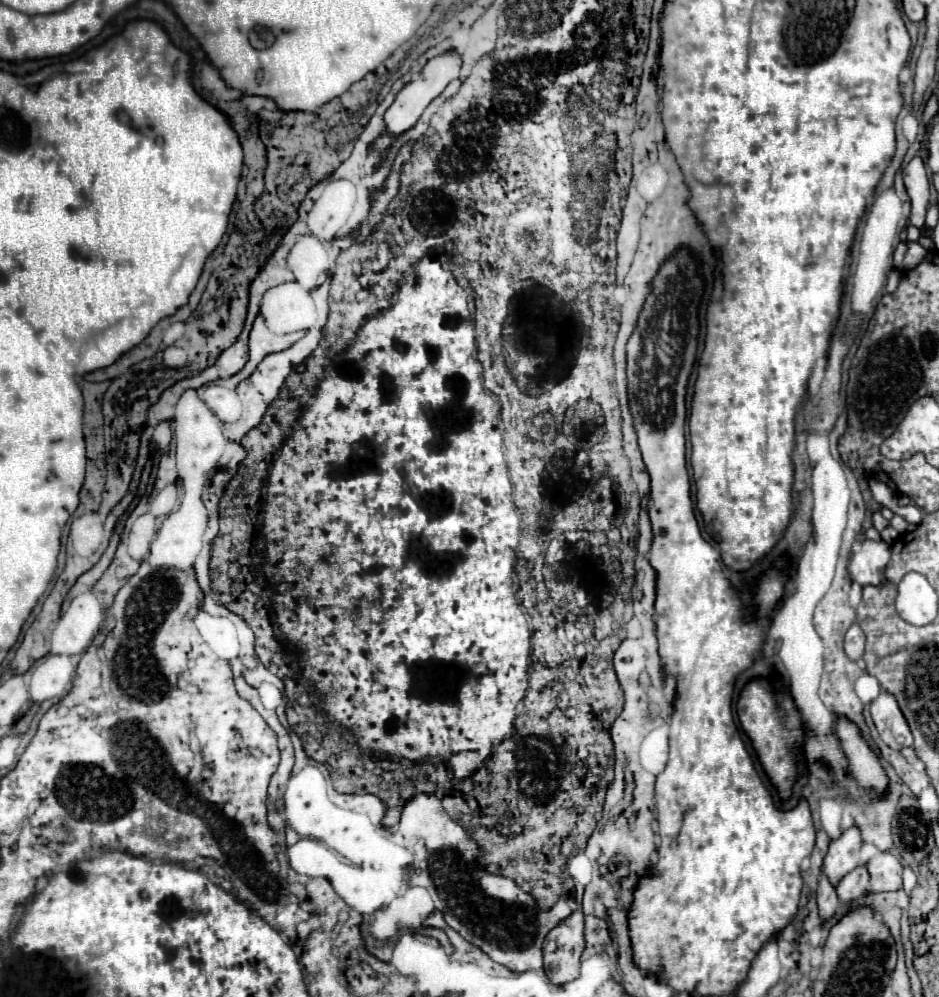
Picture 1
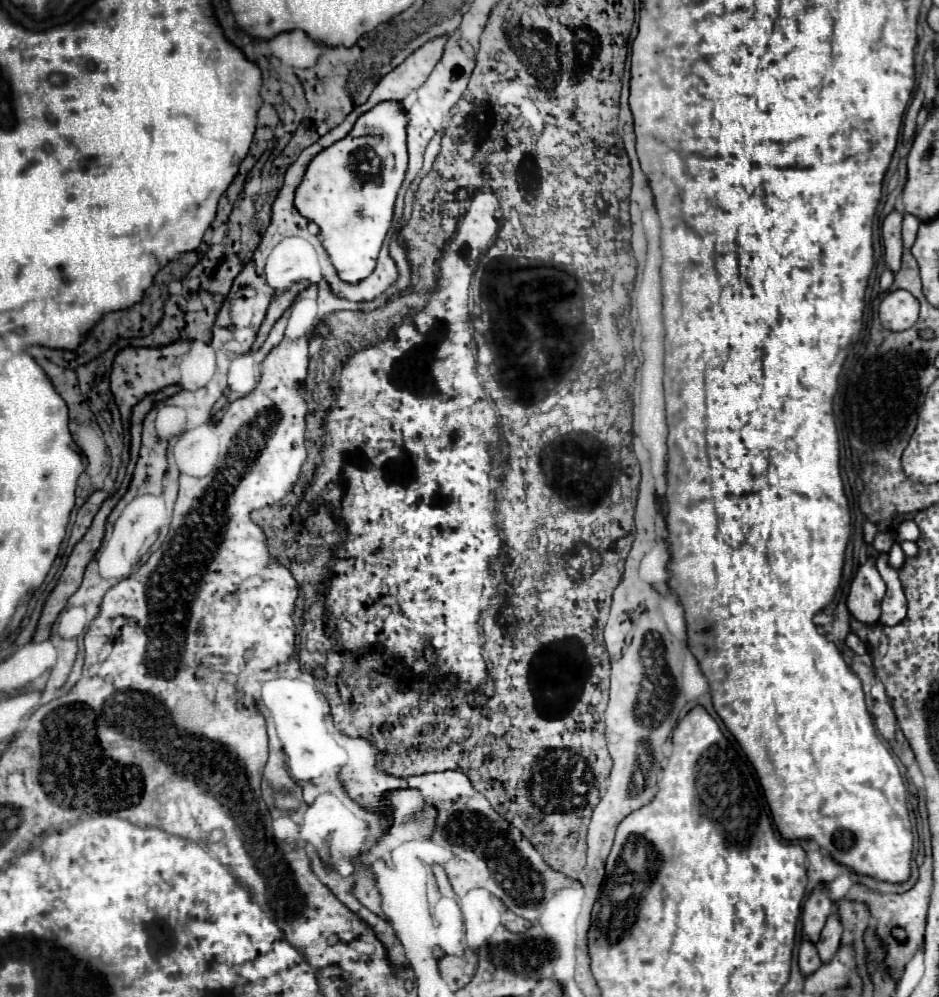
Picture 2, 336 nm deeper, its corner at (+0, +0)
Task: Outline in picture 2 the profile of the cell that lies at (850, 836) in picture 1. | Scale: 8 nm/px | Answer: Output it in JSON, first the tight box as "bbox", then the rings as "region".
{"bbox":[802,885,834,943],"region":[[[824,885],[816,887],[804,907],[802,907],[802,927],[804,927],[804,933],[816,943],[822,929],[824,929],[824,923],[828,919],[828,915],[832,913],[832,907],[834,907],[834,901],[830,899],[828,895],[828,889]]]}

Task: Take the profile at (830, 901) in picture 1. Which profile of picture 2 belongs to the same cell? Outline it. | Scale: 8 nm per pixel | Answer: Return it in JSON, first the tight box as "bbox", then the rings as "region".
{"bbox":[798,941,822,975],"region":[[[806,941],[806,943],[802,943],[802,945],[800,945],[798,963],[800,963],[800,969],[802,969],[802,973],[804,973],[804,975],[814,973],[814,971],[822,965],[820,955],[818,955],[818,949],[816,949],[816,945],[814,945],[814,943]]]}

